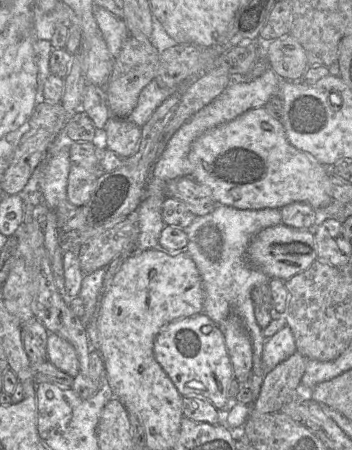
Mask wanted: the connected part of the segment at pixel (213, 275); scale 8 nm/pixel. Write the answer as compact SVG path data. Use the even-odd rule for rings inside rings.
M218 205L213 212L204 216L196 216L190 226L183 228L189 241L186 251L194 261L202 279L204 291L203 313L216 324L223 322L232 313L235 314L240 319L250 338L253 350L253 367L248 380L239 383L239 388L245 386L252 391L253 403L257 399L261 385L266 377L262 363L262 351L266 339L263 335L263 330L256 321L251 292L256 286L269 283L271 279L248 261L247 248L254 236L261 230L279 224L281 224L280 209L242 210ZM205 226L216 227L222 236L222 251L217 261L208 259L197 244L199 232Z

